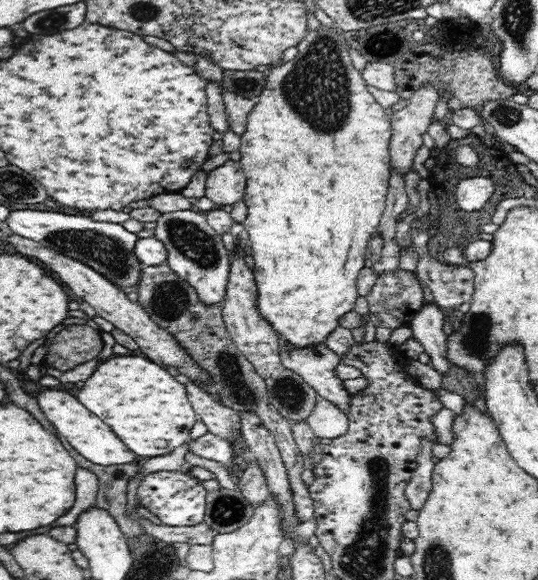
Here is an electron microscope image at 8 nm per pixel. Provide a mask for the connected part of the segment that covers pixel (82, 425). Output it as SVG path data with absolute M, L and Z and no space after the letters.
M63 387L44 390L37 396L37 400L41 410L47 412L47 420L51 420L51 424L59 430L59 434L87 460L103 466L136 463L136 454L129 450L116 434L113 434L105 422L101 422L101 418L89 412L75 395L71 395Z

